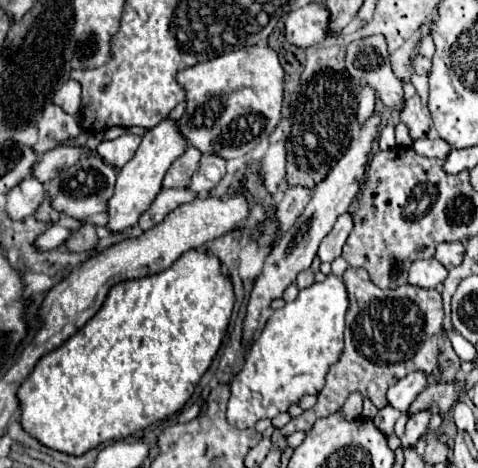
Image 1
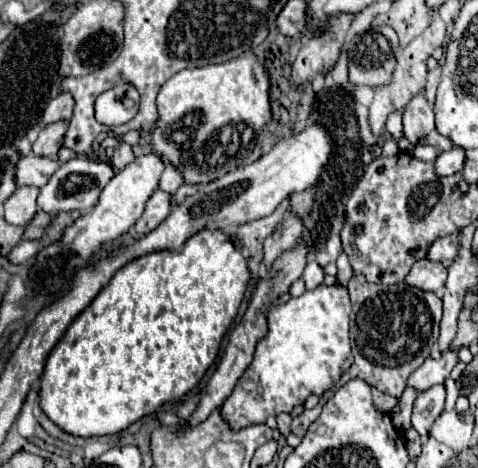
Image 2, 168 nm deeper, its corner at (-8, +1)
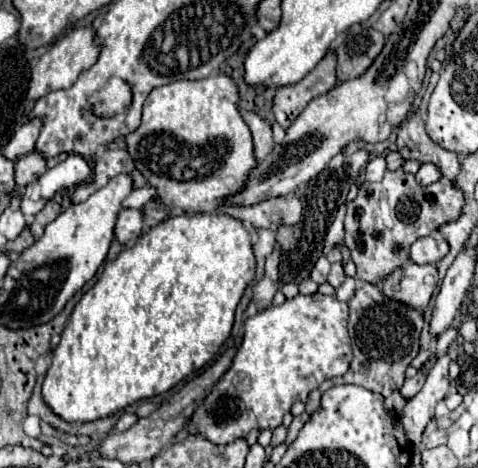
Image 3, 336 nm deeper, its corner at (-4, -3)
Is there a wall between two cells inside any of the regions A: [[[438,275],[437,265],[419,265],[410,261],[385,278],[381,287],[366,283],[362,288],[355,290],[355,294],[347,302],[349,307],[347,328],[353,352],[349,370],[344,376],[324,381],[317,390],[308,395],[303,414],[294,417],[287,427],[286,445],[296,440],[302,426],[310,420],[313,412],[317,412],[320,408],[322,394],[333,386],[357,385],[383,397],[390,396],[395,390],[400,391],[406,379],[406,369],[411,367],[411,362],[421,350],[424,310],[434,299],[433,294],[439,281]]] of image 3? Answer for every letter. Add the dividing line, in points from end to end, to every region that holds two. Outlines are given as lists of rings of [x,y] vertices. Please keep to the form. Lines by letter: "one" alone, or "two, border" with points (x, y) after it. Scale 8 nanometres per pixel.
A: two, border (381, 287), (380, 290), (387, 297), (405, 302), (423, 311)

